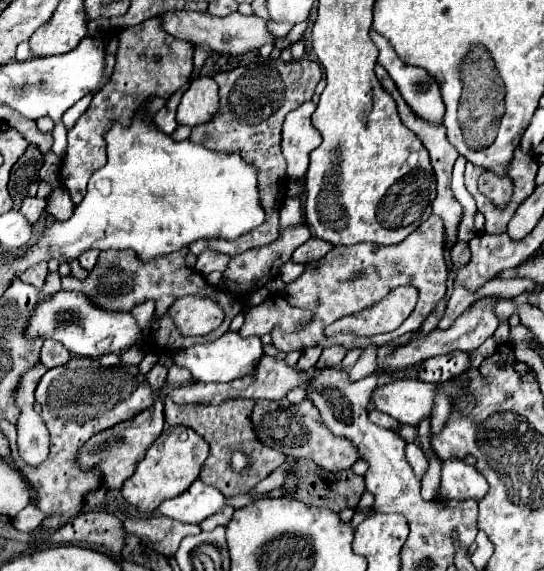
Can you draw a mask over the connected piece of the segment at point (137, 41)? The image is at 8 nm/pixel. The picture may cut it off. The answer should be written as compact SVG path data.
M160 16L126 30L126 40L120 40L120 48L116 52L116 74L112 74L108 86L104 86L94 96L88 110L78 118L76 126L68 130L68 150L62 160L60 180L64 188L70 192L74 204L80 204L84 200L88 178L106 164L104 134L114 124L128 128L132 116L140 110L142 102L146 102L148 98L158 96L166 100L174 92L184 88L194 70L192 56L194 46L186 40L172 38L172 34L168 34L162 28Z

